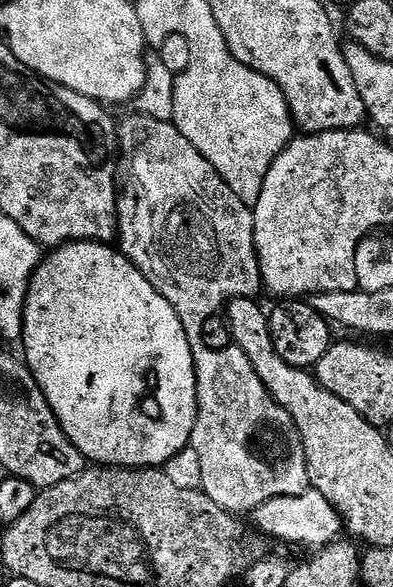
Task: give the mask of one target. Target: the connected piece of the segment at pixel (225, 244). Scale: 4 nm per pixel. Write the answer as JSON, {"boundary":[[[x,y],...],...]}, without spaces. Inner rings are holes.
{"boundary":[[[136,113],[132,114],[131,117],[132,119],[127,124],[122,124],[121,127],[122,150],[126,154],[128,151],[131,156],[127,159],[127,167],[125,163],[125,178],[122,180],[119,193],[119,234],[117,243],[123,254],[131,260],[131,264],[151,282],[153,289],[157,289],[157,293],[161,293],[161,297],[165,297],[165,301],[169,301],[169,305],[173,305],[173,309],[179,314],[179,320],[185,329],[185,337],[189,341],[190,349],[193,350],[195,376],[198,379],[198,417],[194,423],[189,445],[200,454],[203,481],[201,489],[209,496],[211,501],[216,501],[217,505],[231,514],[238,515],[253,513],[265,501],[273,500],[275,497],[300,496],[301,493],[310,490],[311,486],[308,481],[308,465],[304,443],[301,441],[300,431],[297,429],[291,414],[277,404],[276,399],[265,387],[264,381],[257,375],[252,361],[245,356],[241,348],[233,345],[225,350],[211,349],[205,344],[203,337],[205,321],[209,321],[209,317],[220,314],[225,305],[230,303],[232,299],[255,299],[258,296],[258,291],[262,292],[264,290],[263,273],[259,267],[259,253],[255,244],[255,212],[249,204],[237,197],[237,193],[233,193],[233,189],[229,189],[229,185],[219,176],[217,169],[213,169],[213,165],[209,165],[209,161],[205,161],[205,157],[201,157],[201,153],[197,153],[197,149],[193,149],[193,145],[189,145],[189,141],[185,141],[185,137],[176,129],[174,122],[154,120],[153,117]]]}

